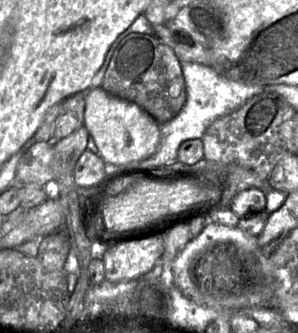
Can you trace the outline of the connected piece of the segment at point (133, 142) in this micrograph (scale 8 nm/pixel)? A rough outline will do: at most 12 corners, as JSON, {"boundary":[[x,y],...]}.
{"boundary":[[101,87],[85,92],[83,125],[105,163],[144,160],[160,124]]}

